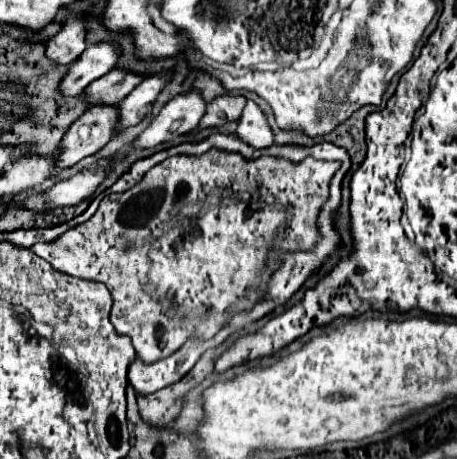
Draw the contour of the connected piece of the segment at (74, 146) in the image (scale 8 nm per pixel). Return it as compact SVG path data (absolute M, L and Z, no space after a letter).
M96 104L88 108L66 132L64 142L60 144L62 154L56 162L58 168L70 168L86 156L96 154L102 146L106 146L118 126L118 106L106 108L106 104Z

